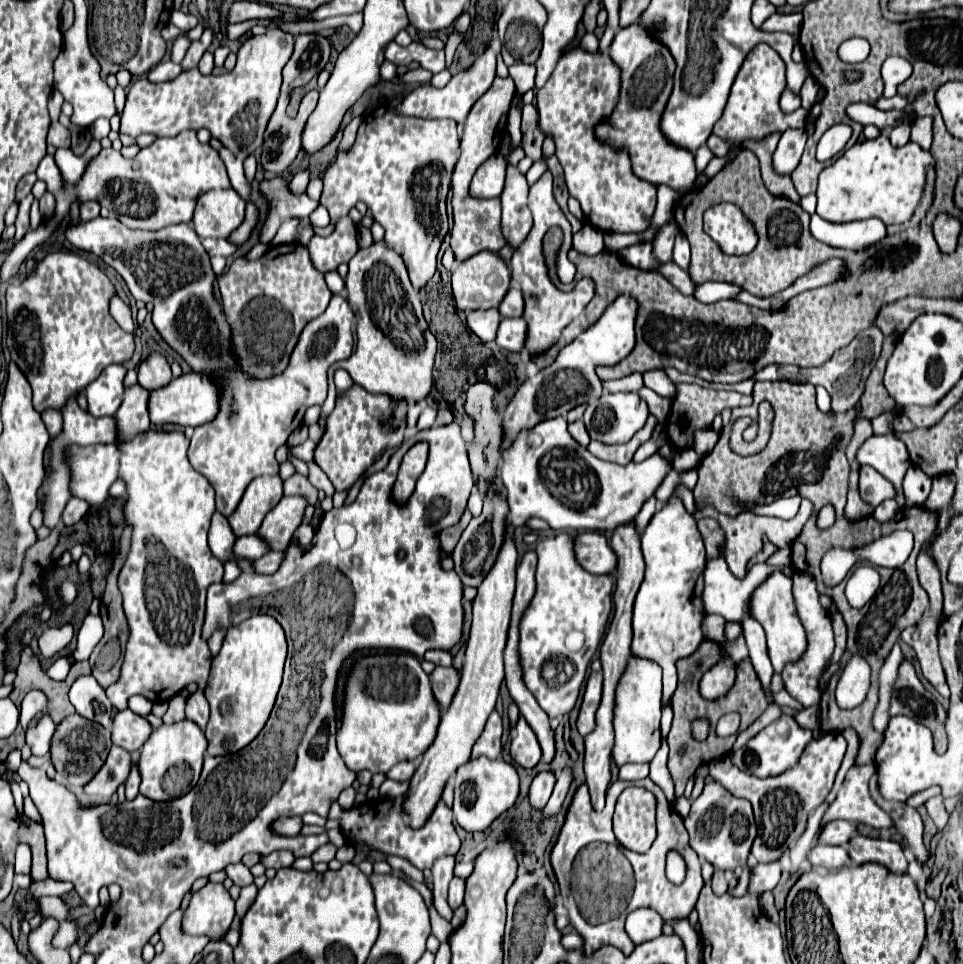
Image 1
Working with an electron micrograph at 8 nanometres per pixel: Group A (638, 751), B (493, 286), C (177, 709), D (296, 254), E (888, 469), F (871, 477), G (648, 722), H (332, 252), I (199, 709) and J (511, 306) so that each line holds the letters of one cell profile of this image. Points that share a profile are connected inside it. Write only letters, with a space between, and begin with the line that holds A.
A G
B
C
D
E
F
H
I
J

